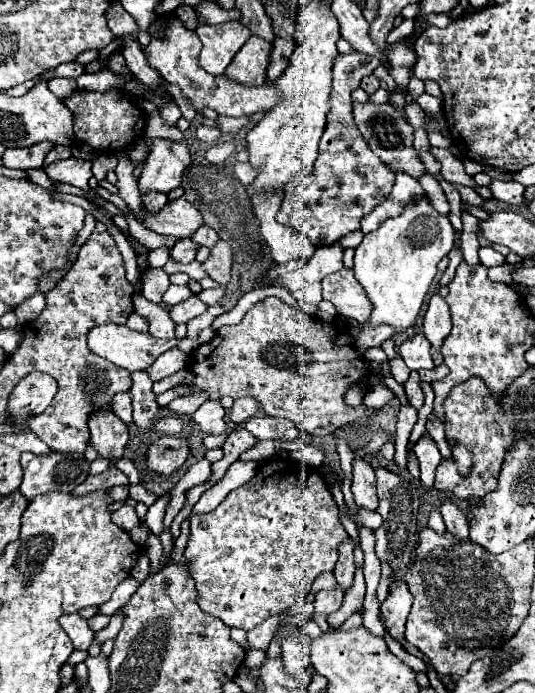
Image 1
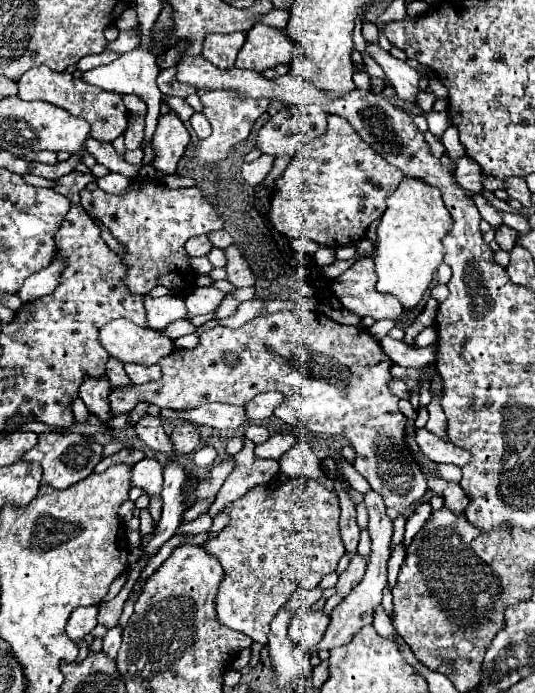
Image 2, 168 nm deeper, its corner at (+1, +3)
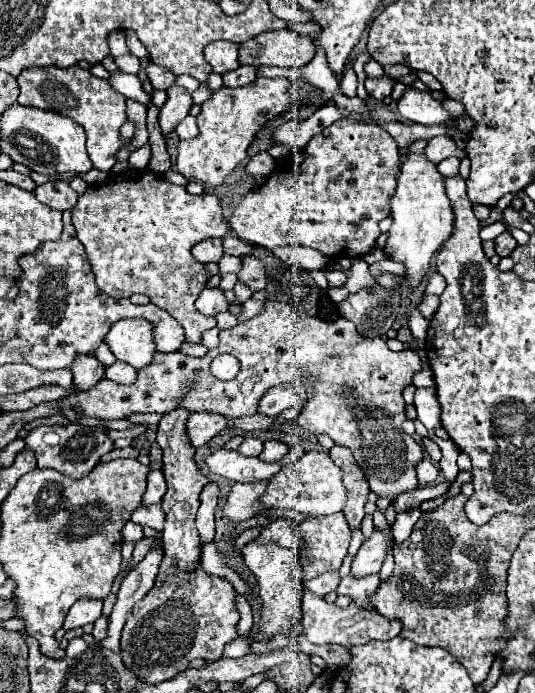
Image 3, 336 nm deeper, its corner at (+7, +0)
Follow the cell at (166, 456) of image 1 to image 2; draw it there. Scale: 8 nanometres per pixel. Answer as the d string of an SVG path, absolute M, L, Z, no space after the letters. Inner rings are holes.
M184 422L180 426L174 428L172 432L172 442L174 442L174 448L176 448L176 454L190 454L196 450L198 442L200 442L200 434L198 434L198 426L190 424L190 422Z

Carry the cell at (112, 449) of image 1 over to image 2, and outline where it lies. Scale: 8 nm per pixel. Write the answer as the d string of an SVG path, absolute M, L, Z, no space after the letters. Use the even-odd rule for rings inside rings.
M86 376L86 380L82 380L80 386L80 398L84 400L86 408L102 420L110 420L110 402L108 402L108 394L110 394L110 380L106 380L106 376L100 378L92 378Z

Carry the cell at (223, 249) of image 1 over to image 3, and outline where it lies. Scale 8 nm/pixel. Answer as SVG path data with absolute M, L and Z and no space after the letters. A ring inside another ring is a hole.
M252 255L240 257L242 259L242 269L238 271L238 281L244 283L248 289L252 291L260 291L266 285L266 273L264 273L264 265L254 259Z

